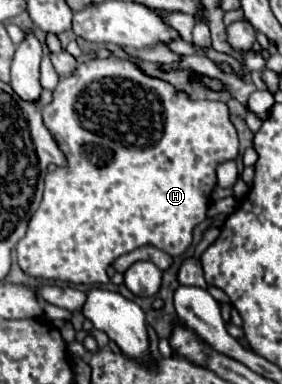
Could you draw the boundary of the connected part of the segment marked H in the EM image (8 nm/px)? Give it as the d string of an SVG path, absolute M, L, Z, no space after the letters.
M108 57L108 59L92 59L92 61L78 65L72 75L60 79L58 87L52 91L52 103L42 109L42 117L44 117L44 125L52 133L60 151L64 151L66 167L58 167L58 169L46 173L44 177L44 199L42 199L38 211L32 215L24 239L20 239L16 245L20 269L30 277L42 277L42 279L52 279L52 281L70 281L70 283L78 283L78 285L108 283L110 281L106 275L108 265L112 265L112 261L118 259L120 255L130 253L142 245L158 247L172 257L182 255L192 243L194 227L206 219L210 195L216 187L216 167L224 161L232 161L238 157L238 135L236 135L236 129L230 121L230 113L228 113L226 103L192 101L184 93L174 91L174 87L168 85L166 81L146 77L128 59Z

